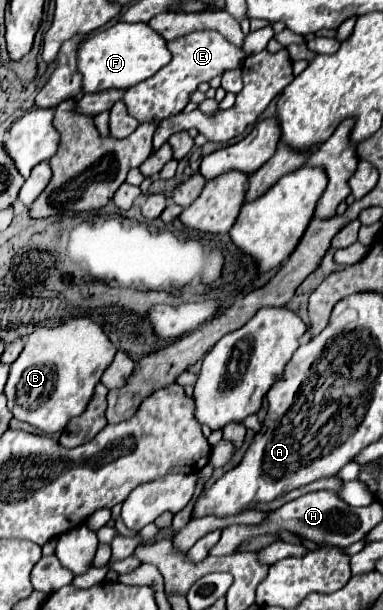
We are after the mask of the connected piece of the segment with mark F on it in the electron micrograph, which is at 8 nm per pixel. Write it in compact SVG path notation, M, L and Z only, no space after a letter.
M115 22L87 38L77 54L77 68L83 74L83 92L97 92L105 88L131 88L171 62L167 40L149 28L145 22Z

